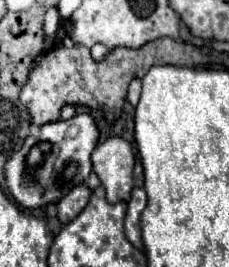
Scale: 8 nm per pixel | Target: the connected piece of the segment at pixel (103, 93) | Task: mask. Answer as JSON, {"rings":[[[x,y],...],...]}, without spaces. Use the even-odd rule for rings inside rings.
{"rings":[[[158,38],[154,42],[144,44],[138,50],[130,48],[114,48],[110,50],[102,62],[96,62],[90,56],[86,46],[64,48],[58,46],[42,56],[42,62],[36,64],[28,76],[20,92],[22,104],[28,108],[28,114],[34,124],[44,126],[48,122],[56,122],[60,118],[60,110],[64,104],[72,106],[88,106],[92,110],[102,110],[110,120],[120,118],[122,104],[126,98],[126,90],[132,78],[142,78],[150,66],[156,64],[176,64],[176,66],[210,66],[212,56],[206,64],[206,56],[188,50],[184,42],[176,42],[172,38]]]}

